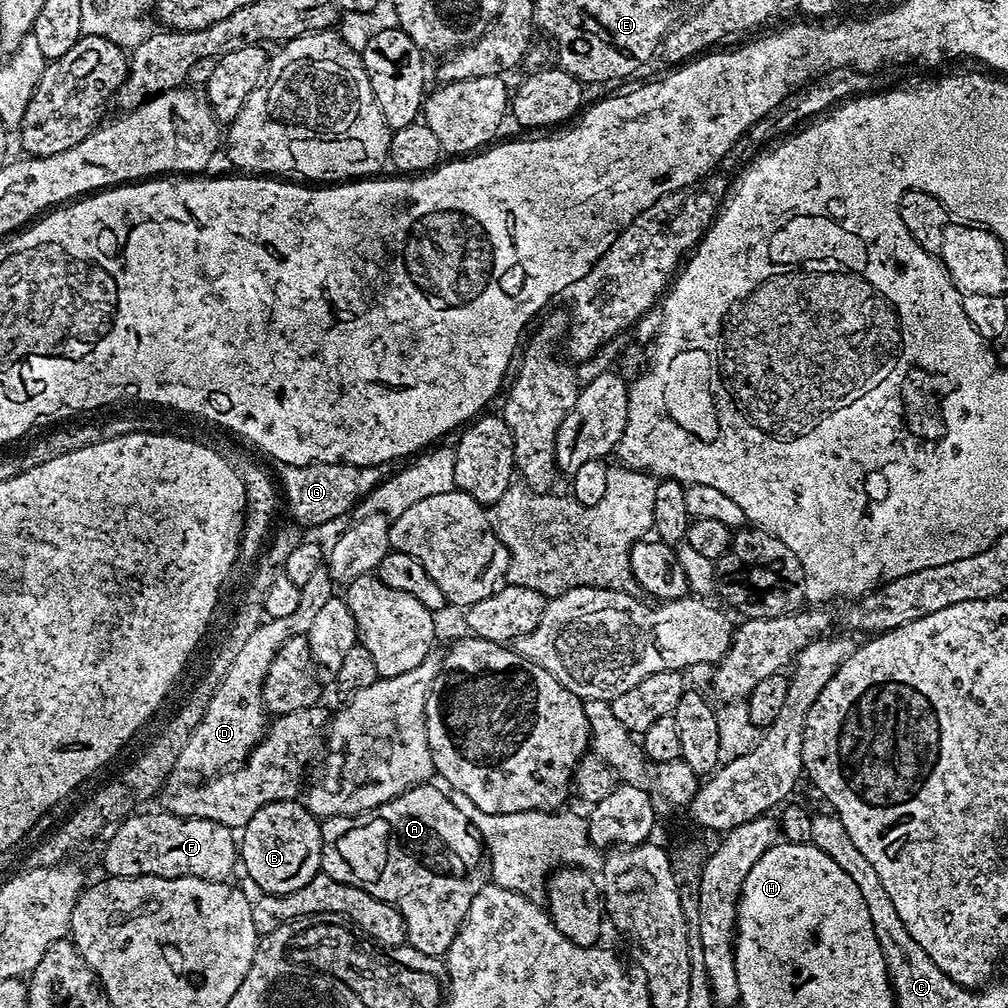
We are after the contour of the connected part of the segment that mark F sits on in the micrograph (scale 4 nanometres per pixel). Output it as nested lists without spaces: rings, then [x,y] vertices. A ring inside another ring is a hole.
[[[139,814],[125,817],[111,829],[112,837],[104,848],[104,868],[108,876],[161,876],[162,878],[182,878],[193,876],[203,880],[229,879],[228,875],[238,868],[238,840],[233,829],[225,824],[208,820],[205,816],[189,815],[188,820],[180,816],[164,816],[161,820],[152,820],[144,824]]]

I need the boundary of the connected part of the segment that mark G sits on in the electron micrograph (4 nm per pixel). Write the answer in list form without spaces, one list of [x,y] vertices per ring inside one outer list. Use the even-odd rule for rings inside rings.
[[[269,457],[268,464],[273,468],[271,468],[271,471],[274,474],[276,472],[280,478],[278,482],[282,487],[284,504],[286,500],[288,512],[292,518],[290,520],[303,529],[322,526],[344,515],[355,503],[357,505],[365,496],[368,496],[382,480],[388,480],[402,467],[399,461],[393,460],[387,460],[380,464],[316,463],[307,464],[306,466],[294,466],[293,463],[288,463],[283,458],[274,457]]]

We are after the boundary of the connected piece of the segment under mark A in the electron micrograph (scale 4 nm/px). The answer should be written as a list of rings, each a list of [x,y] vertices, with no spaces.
[[[431,782],[418,784],[371,812],[361,812],[358,816],[329,816],[321,823],[320,833],[324,843],[320,866],[324,874],[393,904],[402,914],[406,940],[411,947],[437,958],[447,953],[450,942],[464,923],[474,894],[478,894],[486,882],[482,841],[472,823],[458,806],[454,806],[454,802],[450,802],[450,798],[434,790]]]

